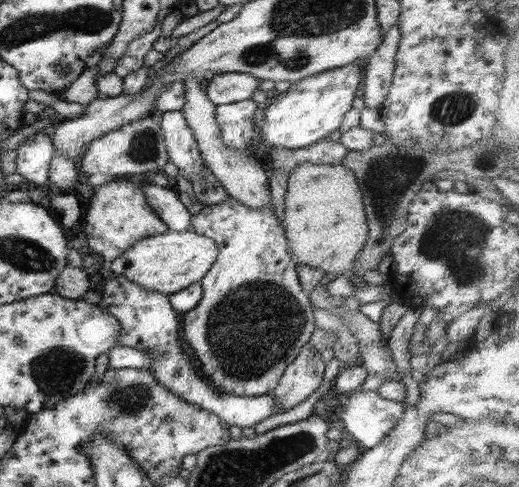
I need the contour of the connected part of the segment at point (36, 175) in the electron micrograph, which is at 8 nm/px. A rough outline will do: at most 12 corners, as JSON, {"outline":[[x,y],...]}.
{"outline":[[39,133],[16,150],[16,173],[49,183],[51,133]]}

